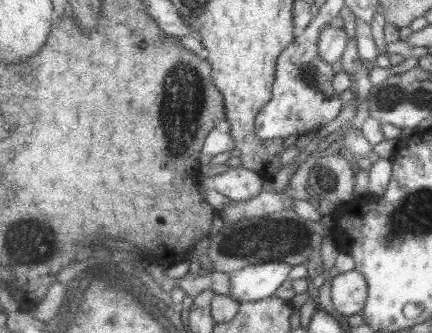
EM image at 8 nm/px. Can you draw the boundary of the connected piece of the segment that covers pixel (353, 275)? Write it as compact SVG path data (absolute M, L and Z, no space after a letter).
M356 270L337 274L331 281L330 295L333 308L342 316L358 313L367 296L364 276Z

